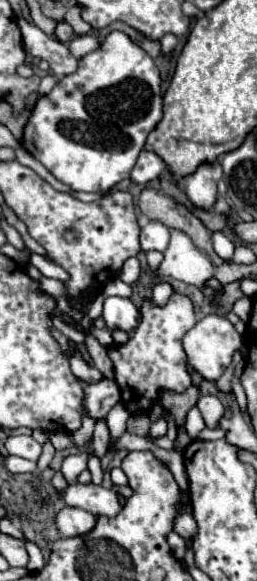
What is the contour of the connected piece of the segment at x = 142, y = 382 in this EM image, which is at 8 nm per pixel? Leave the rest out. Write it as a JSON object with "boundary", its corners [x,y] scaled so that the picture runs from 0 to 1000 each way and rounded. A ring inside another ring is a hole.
{"boundary":[[[665,506],[642,527],[564,513],[549,527],[549,554],[486,592],[416,596],[416,613],[440,623],[447,657],[471,671],[471,692],[510,713],[580,709],[611,695],[626,675],[720,675],[743,664],[743,644],[728,637],[728,613],[704,599],[712,575],[767,554],[751,520],[720,506]]]}

